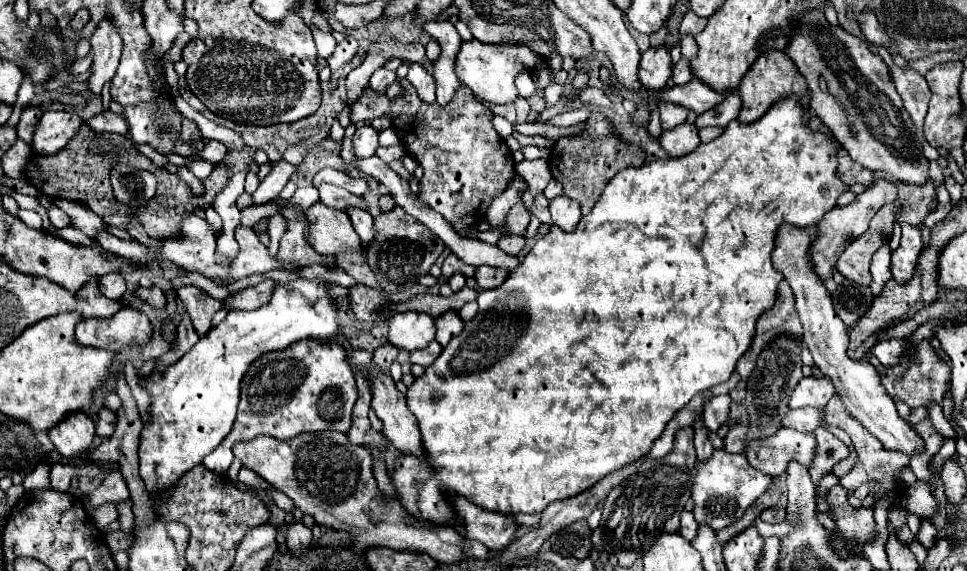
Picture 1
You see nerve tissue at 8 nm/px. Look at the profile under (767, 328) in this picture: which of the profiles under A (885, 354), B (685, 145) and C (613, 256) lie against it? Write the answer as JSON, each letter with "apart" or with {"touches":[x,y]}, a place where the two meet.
{"A":"apart","B":"apart","C":{"touches":[756,322]}}

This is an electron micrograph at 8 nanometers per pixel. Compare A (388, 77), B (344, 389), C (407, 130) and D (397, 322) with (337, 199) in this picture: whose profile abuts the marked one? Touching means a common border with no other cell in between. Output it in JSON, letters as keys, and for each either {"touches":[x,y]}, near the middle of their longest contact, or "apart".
{"A":"apart","B":"apart","C":"apart","D":"apart"}

